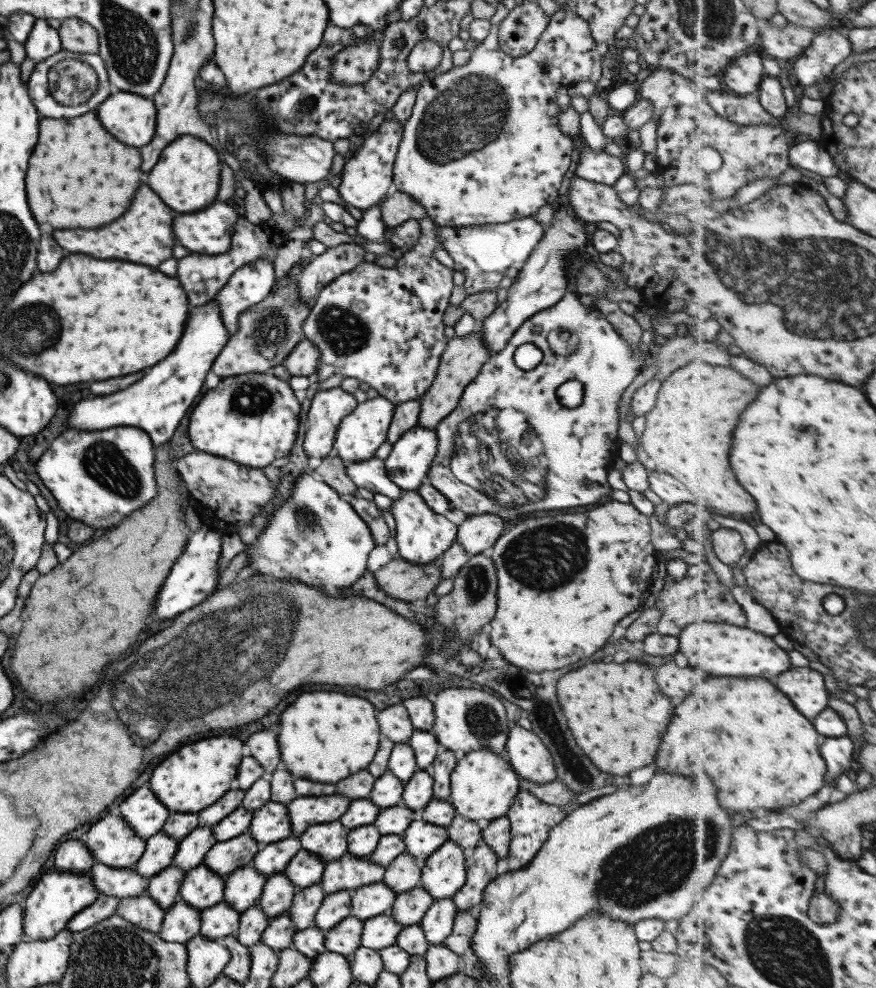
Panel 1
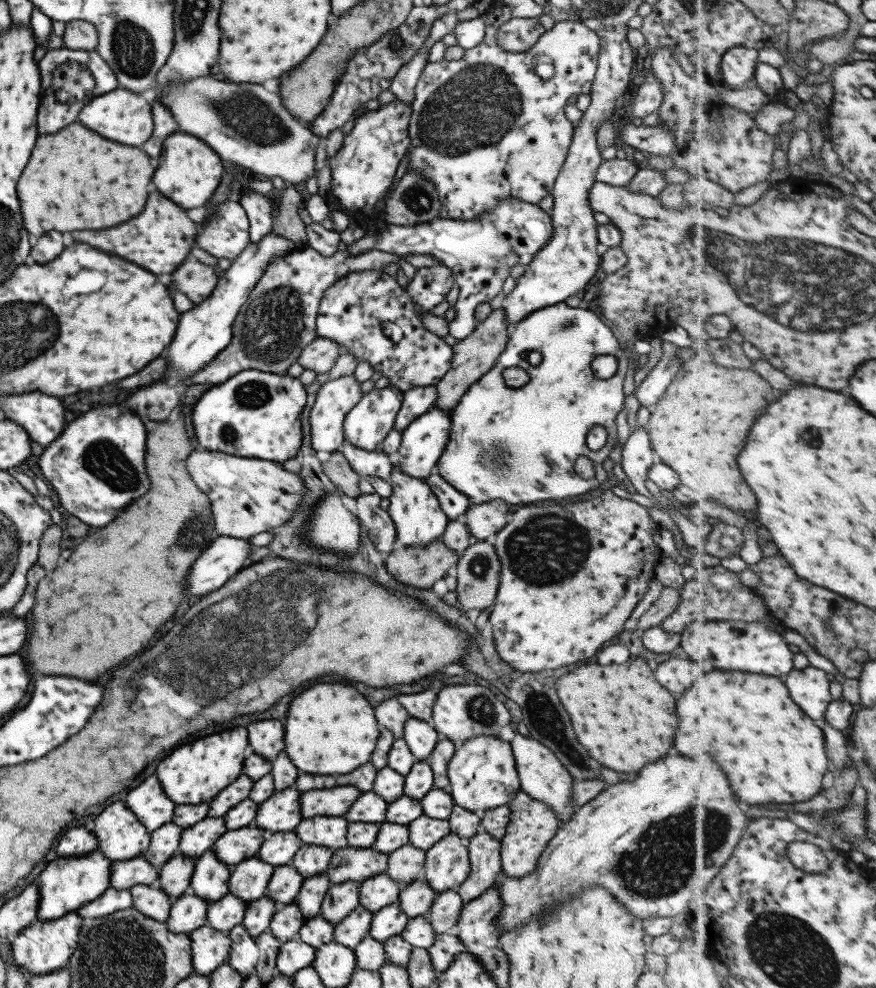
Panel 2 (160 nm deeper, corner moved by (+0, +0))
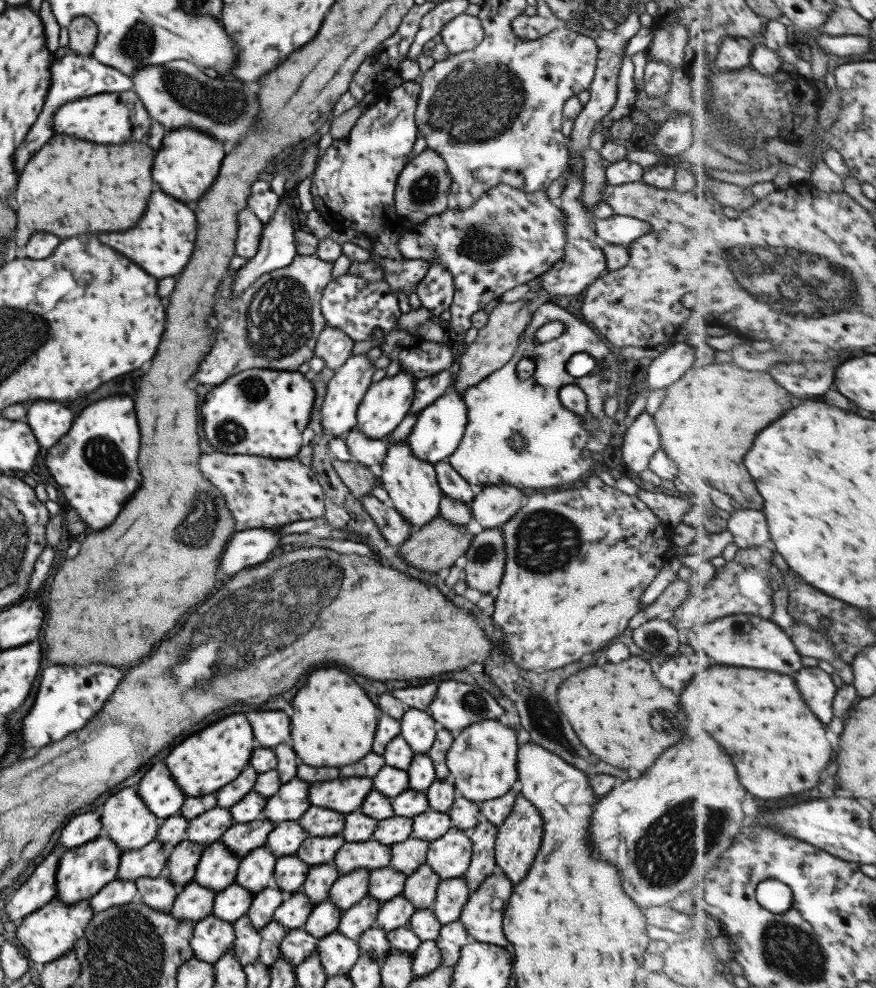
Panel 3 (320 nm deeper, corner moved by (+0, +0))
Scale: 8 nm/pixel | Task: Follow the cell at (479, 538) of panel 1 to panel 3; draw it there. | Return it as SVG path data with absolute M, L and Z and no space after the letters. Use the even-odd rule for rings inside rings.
M498 482L477 488L469 509L482 529L499 528L521 508L527 492Z

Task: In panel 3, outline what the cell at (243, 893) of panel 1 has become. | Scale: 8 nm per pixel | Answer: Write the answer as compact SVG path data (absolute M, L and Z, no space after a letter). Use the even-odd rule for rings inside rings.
M263 845L239 860L234 881L255 894L272 884L275 856Z

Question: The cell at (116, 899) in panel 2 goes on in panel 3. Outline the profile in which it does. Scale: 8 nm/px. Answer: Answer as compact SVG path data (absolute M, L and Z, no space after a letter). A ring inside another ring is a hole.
M115 878L88 898L94 913L121 906L135 900L138 895L134 880Z

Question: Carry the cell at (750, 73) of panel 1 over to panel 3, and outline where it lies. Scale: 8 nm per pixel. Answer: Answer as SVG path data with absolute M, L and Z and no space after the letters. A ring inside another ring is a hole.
M745 37L724 38L721 48L716 54L714 69L734 71L749 66L754 48L753 43L749 42Z

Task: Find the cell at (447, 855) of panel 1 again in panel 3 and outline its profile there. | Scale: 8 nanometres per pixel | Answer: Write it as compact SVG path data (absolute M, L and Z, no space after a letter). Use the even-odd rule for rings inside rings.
M449 828L439 838L427 844L427 866L440 880L462 878L470 862L472 844L468 832Z

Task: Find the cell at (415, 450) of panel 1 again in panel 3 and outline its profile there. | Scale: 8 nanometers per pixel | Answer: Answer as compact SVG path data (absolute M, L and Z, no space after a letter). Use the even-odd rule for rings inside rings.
M449 388L417 413L416 421L406 438L407 446L409 446L409 449L417 458L430 462L432 465L443 461L457 449L463 437L467 422L466 412L467 409L462 395Z

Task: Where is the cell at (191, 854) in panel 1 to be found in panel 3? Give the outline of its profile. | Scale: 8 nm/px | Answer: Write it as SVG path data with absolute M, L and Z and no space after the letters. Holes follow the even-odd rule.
M215 807L205 810L193 820L188 820L187 825L183 838L204 848L217 841L221 834L233 825L233 822L228 809Z

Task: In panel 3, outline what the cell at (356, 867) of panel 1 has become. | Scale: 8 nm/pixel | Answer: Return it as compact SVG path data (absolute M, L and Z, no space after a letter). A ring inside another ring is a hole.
M372 838L365 842L347 842L339 848L333 858L332 865L340 875L355 869L370 870L388 867L390 862L390 846L383 846Z

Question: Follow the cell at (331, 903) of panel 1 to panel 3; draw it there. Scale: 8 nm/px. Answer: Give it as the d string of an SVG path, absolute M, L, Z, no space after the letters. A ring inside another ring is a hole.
M355 869L339 875L333 881L328 890L328 897L343 912L366 895L367 887L368 872L365 869Z

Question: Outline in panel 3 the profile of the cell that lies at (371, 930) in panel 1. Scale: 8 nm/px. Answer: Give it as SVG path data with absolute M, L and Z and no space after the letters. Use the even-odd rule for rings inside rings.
M397 895L380 904L374 927L389 932L406 927L414 913L413 905L403 895Z

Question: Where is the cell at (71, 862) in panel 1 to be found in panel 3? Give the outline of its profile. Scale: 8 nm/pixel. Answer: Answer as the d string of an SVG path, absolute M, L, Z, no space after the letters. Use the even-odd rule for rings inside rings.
M85 812L85 814L71 818L63 826L58 846L61 846L62 850L81 846L81 844L99 837L99 831L101 831L99 815L95 812Z

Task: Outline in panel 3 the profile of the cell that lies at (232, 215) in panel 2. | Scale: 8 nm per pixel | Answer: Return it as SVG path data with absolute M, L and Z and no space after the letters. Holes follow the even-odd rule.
M247 207L238 212L235 256L249 259L257 252L262 227L262 222Z

